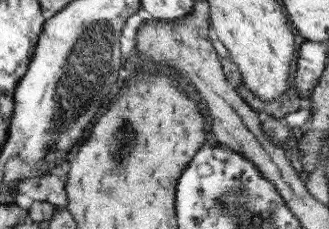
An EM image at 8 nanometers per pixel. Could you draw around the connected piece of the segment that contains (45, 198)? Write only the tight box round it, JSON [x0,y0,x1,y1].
[16,174,66,208]

